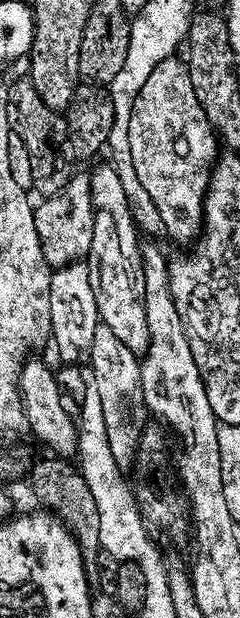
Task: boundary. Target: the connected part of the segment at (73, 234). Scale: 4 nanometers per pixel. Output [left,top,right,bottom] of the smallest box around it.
[35,174,93,269]

